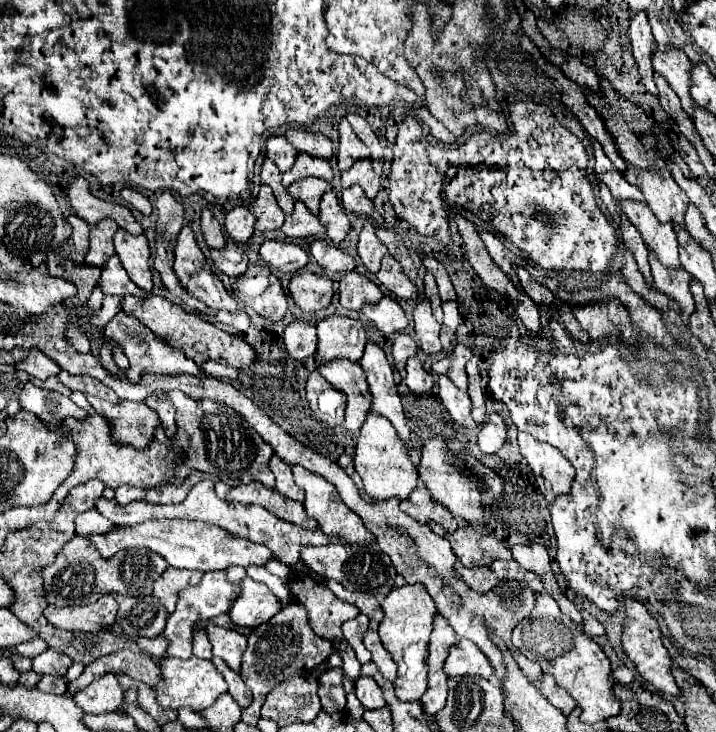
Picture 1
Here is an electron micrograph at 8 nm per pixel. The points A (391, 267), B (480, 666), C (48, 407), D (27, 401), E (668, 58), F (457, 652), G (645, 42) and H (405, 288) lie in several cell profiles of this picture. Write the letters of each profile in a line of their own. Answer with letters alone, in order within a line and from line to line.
A H
B F
C D
E
G

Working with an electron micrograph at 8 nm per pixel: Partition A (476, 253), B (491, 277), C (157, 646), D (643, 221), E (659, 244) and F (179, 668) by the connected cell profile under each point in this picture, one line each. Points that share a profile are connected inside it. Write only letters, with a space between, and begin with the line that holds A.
A B
C
D E
F

